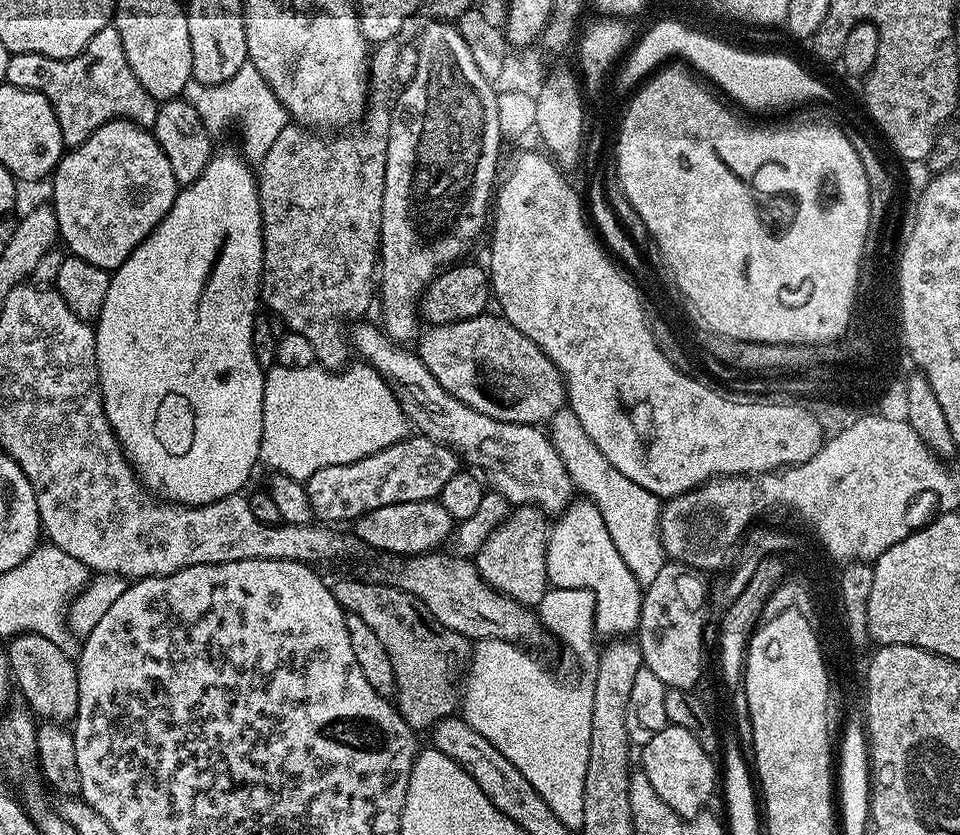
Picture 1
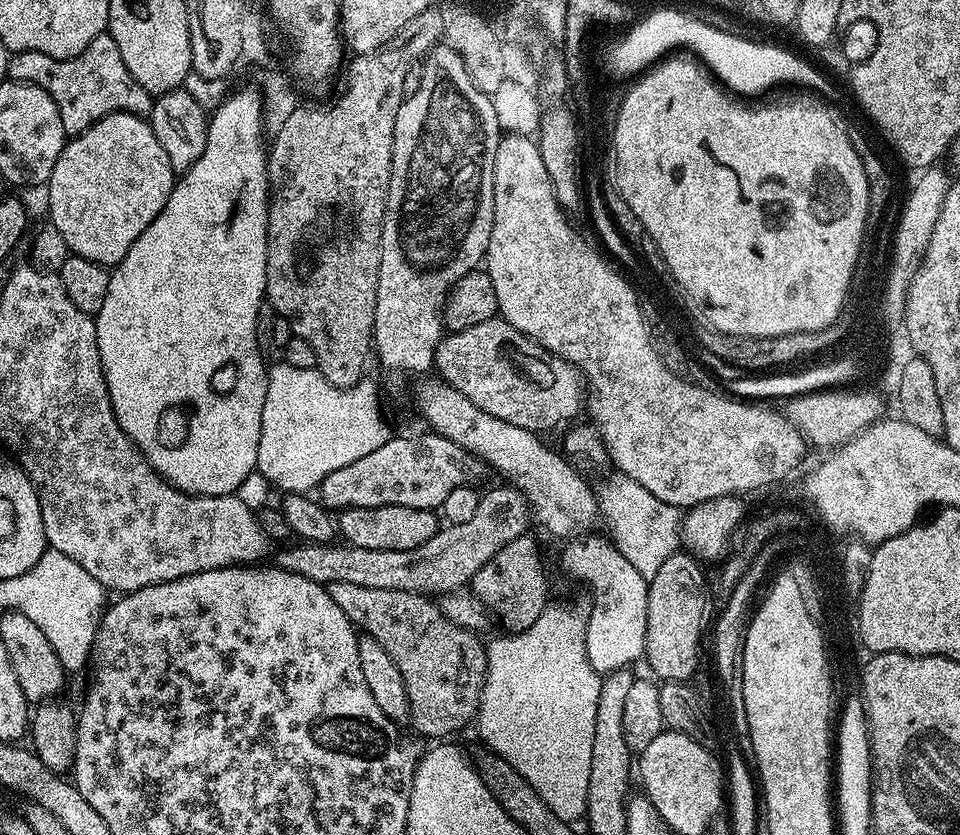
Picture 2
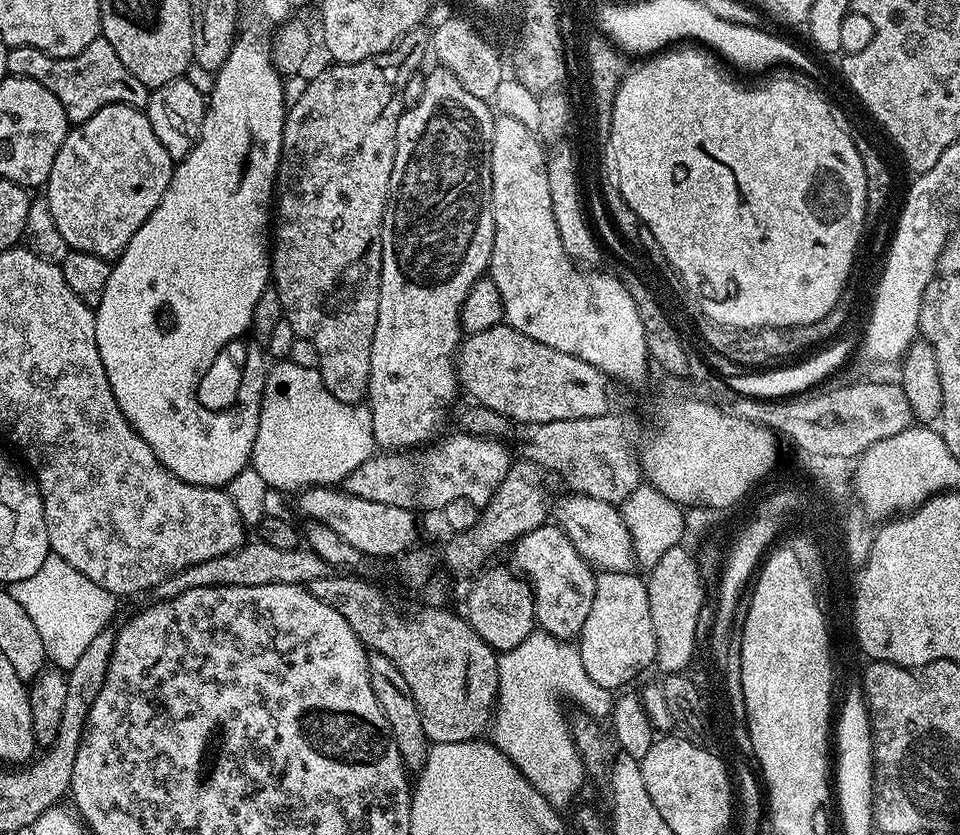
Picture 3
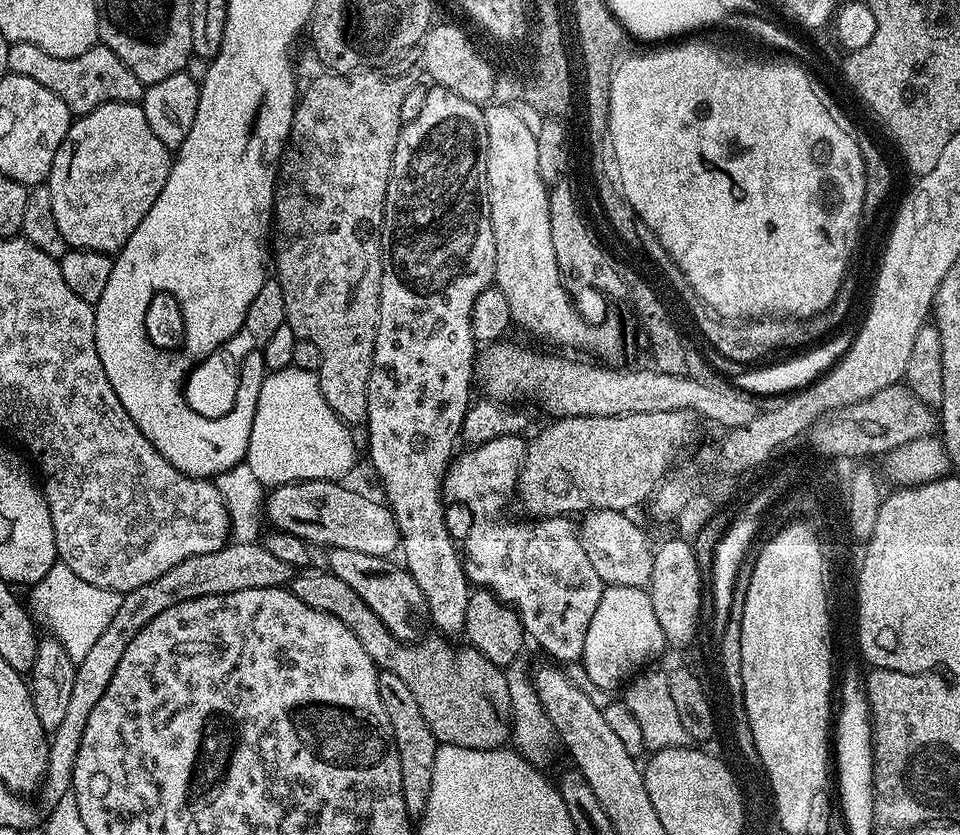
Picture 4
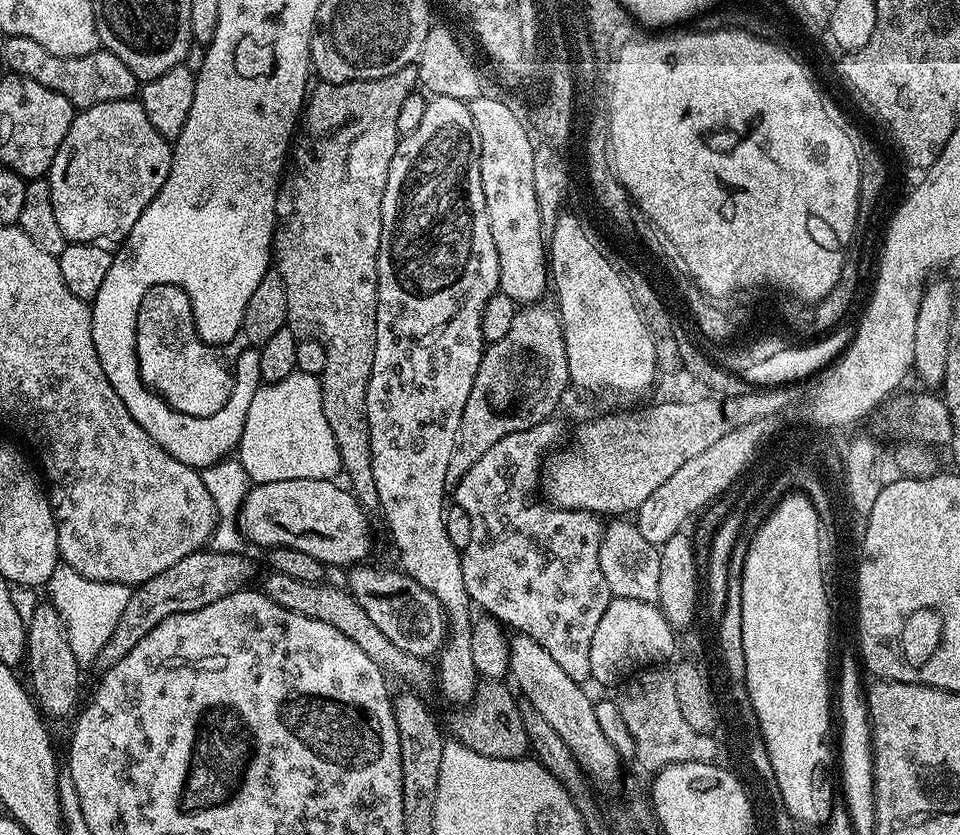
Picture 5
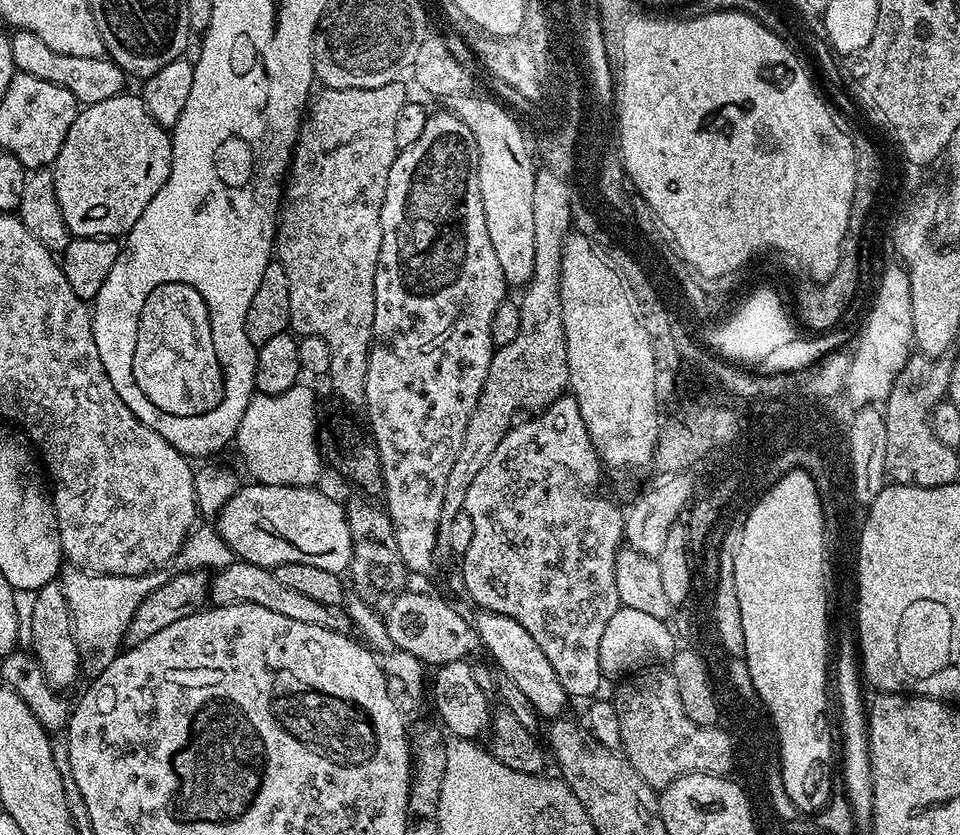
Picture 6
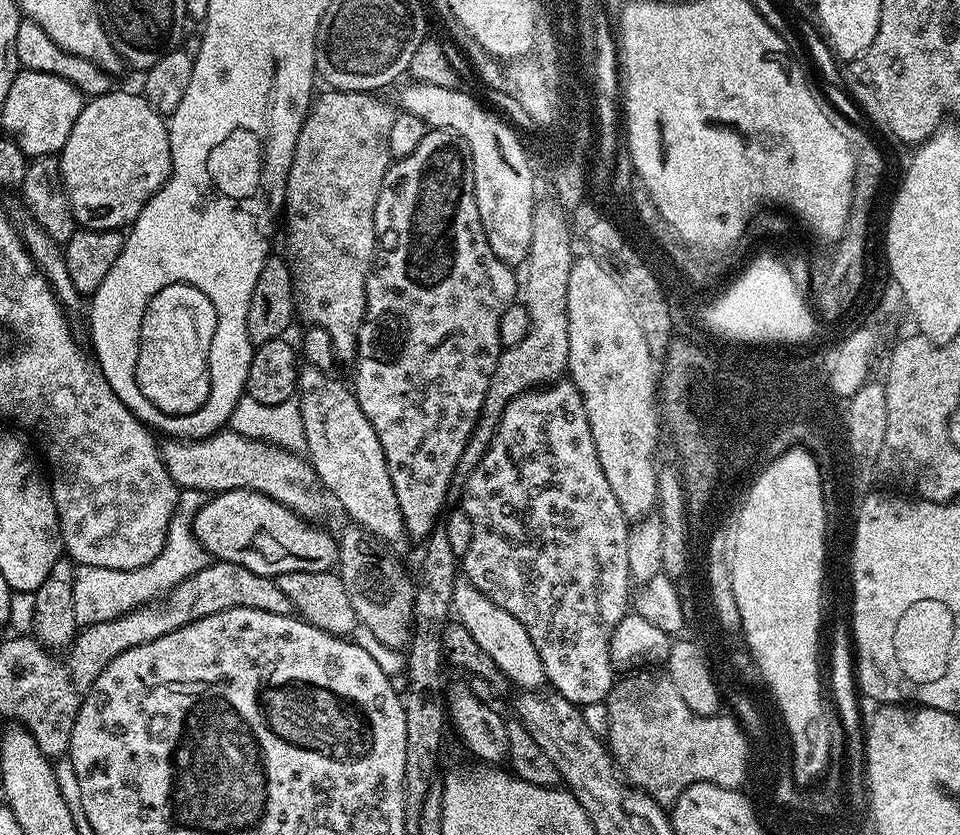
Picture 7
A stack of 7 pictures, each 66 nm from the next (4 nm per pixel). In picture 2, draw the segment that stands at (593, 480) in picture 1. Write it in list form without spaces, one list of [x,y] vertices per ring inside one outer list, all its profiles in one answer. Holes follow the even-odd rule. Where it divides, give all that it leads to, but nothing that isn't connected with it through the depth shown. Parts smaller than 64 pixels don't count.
[[[612,474],[601,488],[595,489],[599,515],[608,523],[607,535],[616,549],[638,569],[638,574],[651,578],[666,558],[670,558],[682,544],[681,509],[664,504],[646,486],[638,486],[629,476]]]

